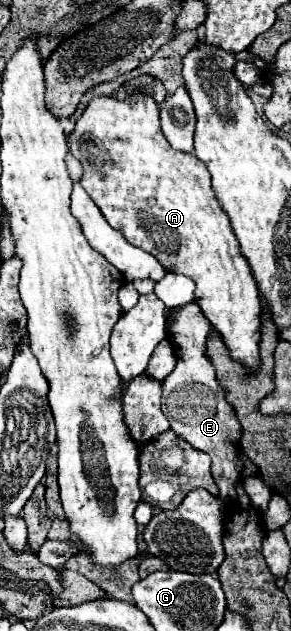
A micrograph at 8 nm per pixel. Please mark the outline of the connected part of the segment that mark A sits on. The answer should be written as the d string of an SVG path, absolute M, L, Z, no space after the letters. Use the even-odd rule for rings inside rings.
M137 93L135 97L123 101L111 95L93 97L87 103L83 115L77 119L73 133L67 135L67 145L83 165L83 177L79 183L101 209L107 223L143 251L151 255L157 253L155 259L167 271L191 277L197 285L195 303L201 307L209 323L213 323L213 327L221 333L225 345L231 351L231 357L241 361L251 371L257 369L261 313L257 283L251 275L247 259L239 251L239 241L233 233L231 221L211 191L205 163L201 163L193 153L179 153L171 149L161 131L159 105L153 101L153 97L145 93Z

